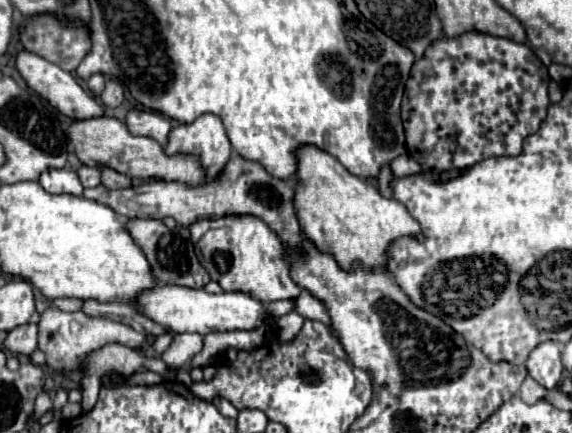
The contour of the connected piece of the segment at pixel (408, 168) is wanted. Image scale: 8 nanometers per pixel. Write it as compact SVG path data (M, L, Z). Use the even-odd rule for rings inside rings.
M399 155L397 159L391 161L391 171L395 177L405 177L405 175L413 175L413 173L421 173L421 165L417 161L413 161L409 155Z

